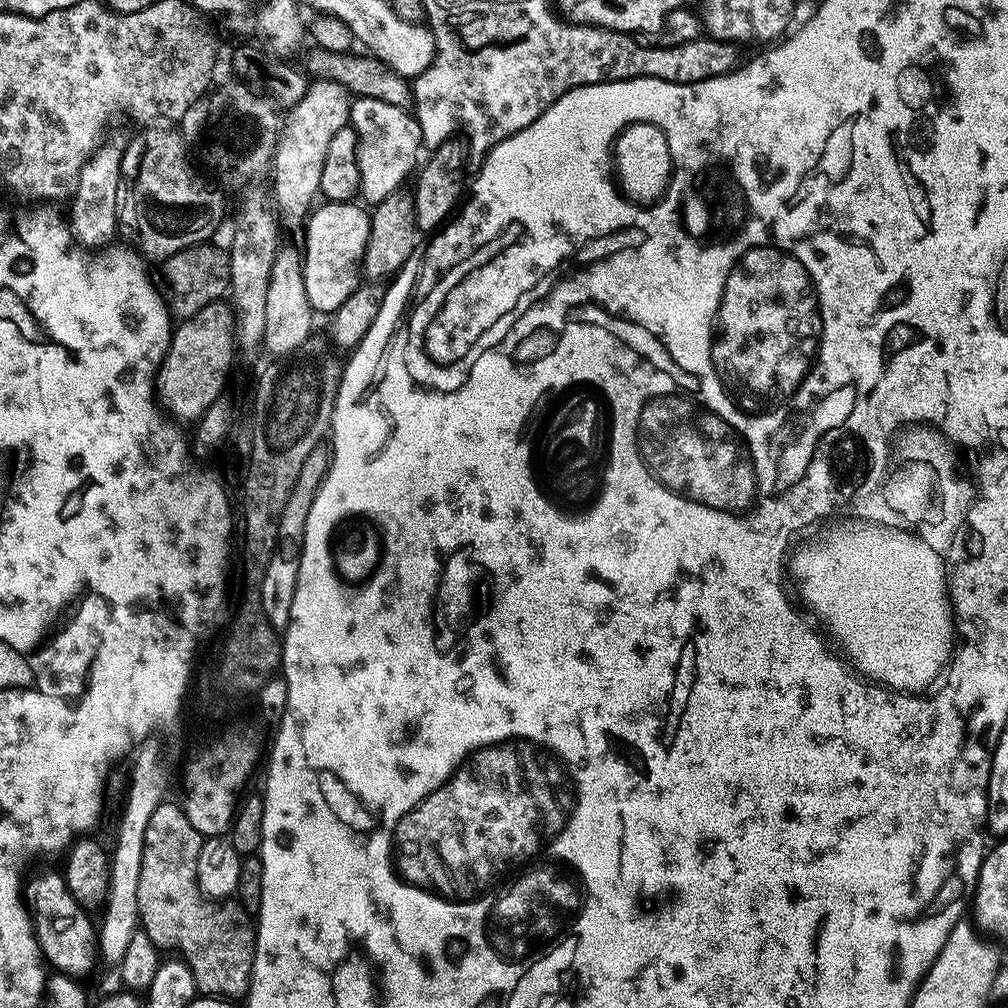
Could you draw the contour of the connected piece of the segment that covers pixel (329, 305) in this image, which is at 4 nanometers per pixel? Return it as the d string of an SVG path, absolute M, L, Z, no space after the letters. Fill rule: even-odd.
M324 202L321 205L306 220L308 229L304 232L302 243L304 281L310 306L317 313L331 314L342 306L342 302L346 302L346 298L350 298L350 294L354 294L362 282L364 251L370 238L372 217L356 202Z

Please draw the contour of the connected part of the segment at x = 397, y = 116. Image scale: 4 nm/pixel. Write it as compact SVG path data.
M361 96L351 101L348 119L350 127L356 132L356 153L360 171L359 195L362 200L364 196L365 205L375 206L382 202L382 198L399 191L403 185L400 183L408 175L413 175L417 167L416 155L422 149L420 127L409 109L389 106L387 102L378 102L378 98Z

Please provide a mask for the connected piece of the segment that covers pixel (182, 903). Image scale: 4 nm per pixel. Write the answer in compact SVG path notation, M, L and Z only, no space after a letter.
M163 802L154 810L154 814L150 815L149 825L146 826L145 848L142 850L142 866L139 875L137 888L137 914L139 916L139 927L150 938L150 942L158 950L169 948L169 953L175 954L179 959L183 960L184 964L190 970L190 974L194 974L194 982L196 983L197 993L203 994L208 998L223 998L229 1002L235 1002L236 999L247 997L248 984L252 981L252 967L254 966L254 954L256 953L256 930L254 927L253 917L245 910L240 903L235 899L209 899L205 896L202 889L199 888L199 883L196 880L196 867L198 866L198 854L202 850L205 837L200 835L190 822L187 811L183 807L180 808L176 804Z

